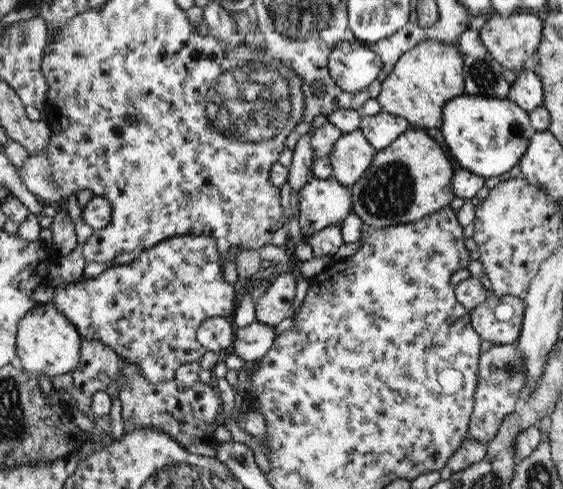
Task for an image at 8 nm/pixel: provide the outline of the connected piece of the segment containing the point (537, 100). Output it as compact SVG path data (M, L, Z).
M527 66L517 71L517 77L510 85L507 97L528 112L542 105L544 101L542 80L533 68Z

